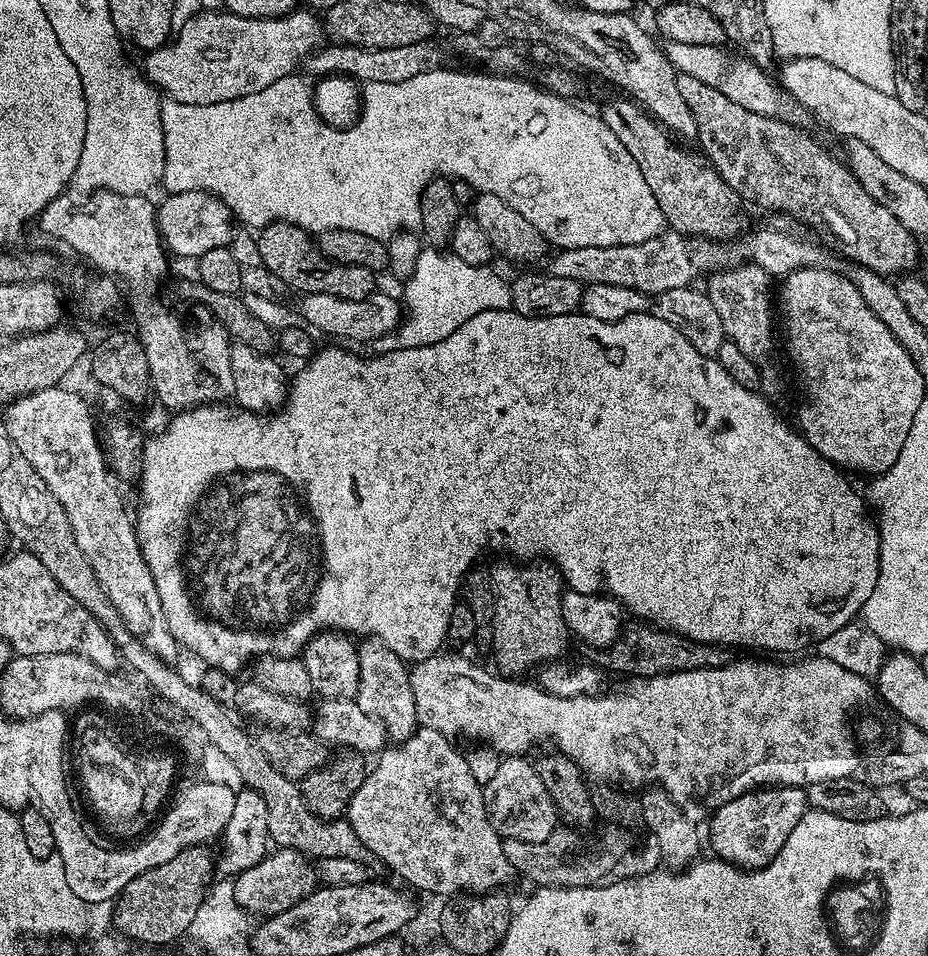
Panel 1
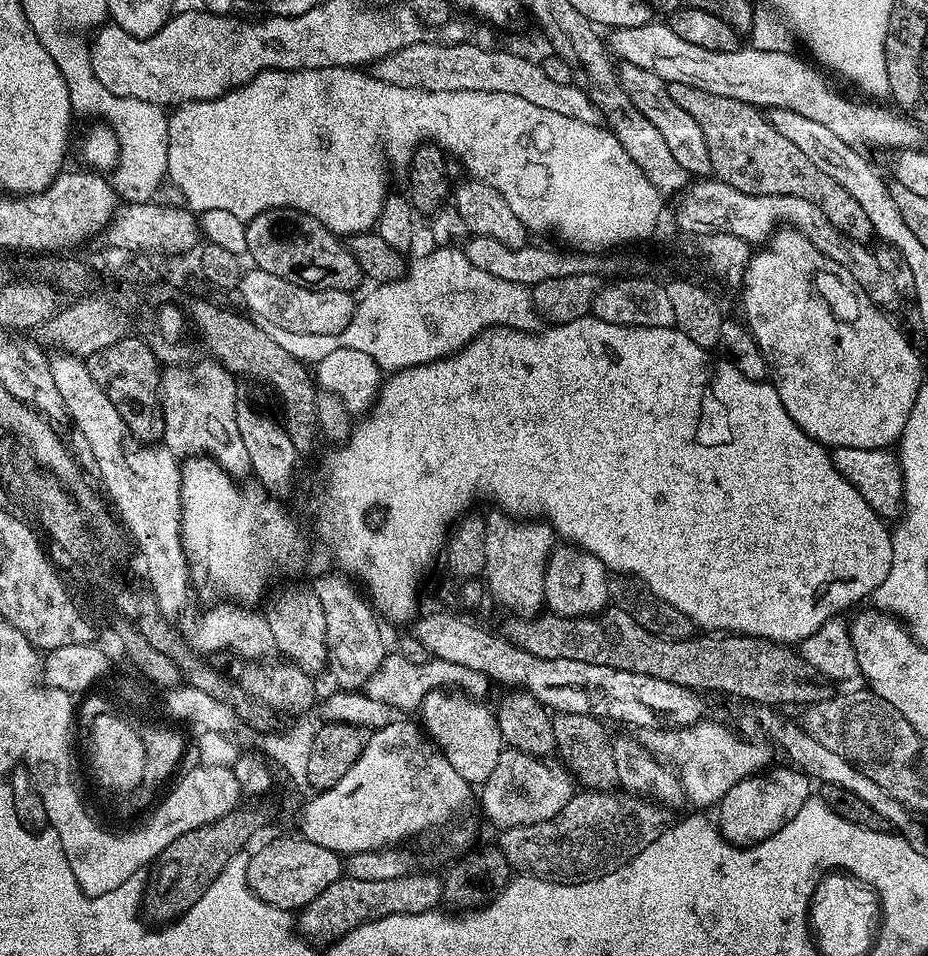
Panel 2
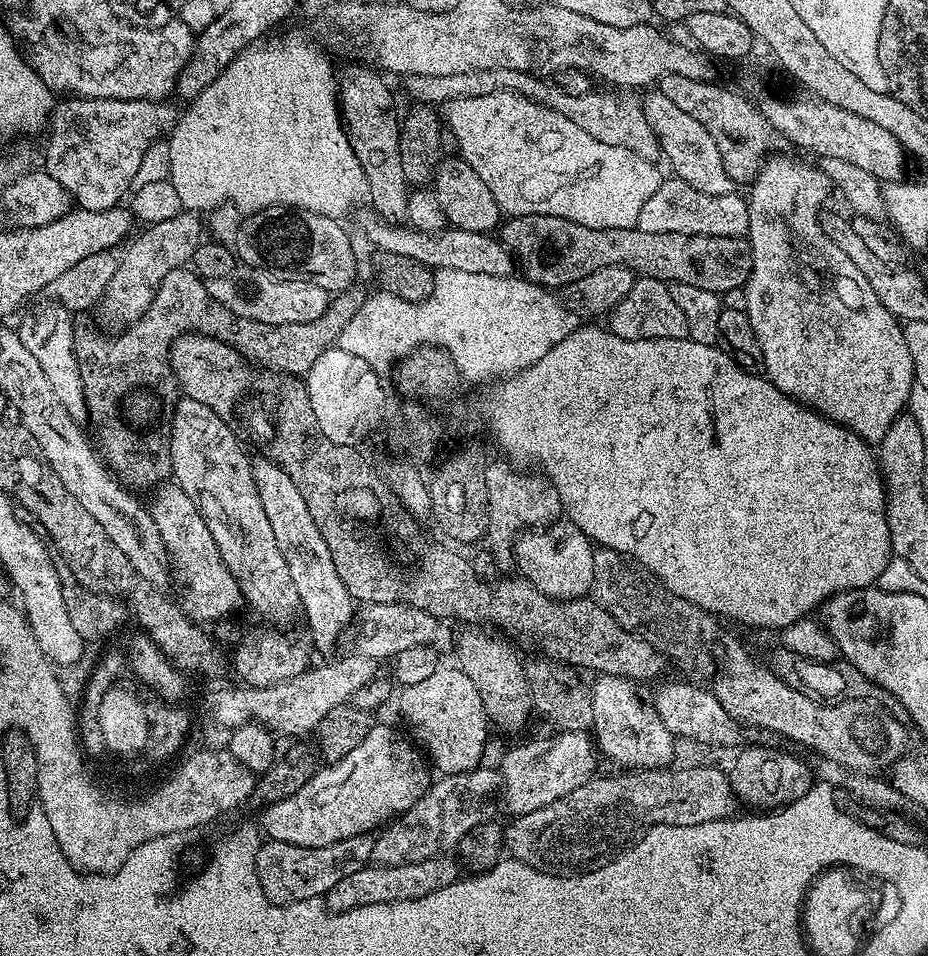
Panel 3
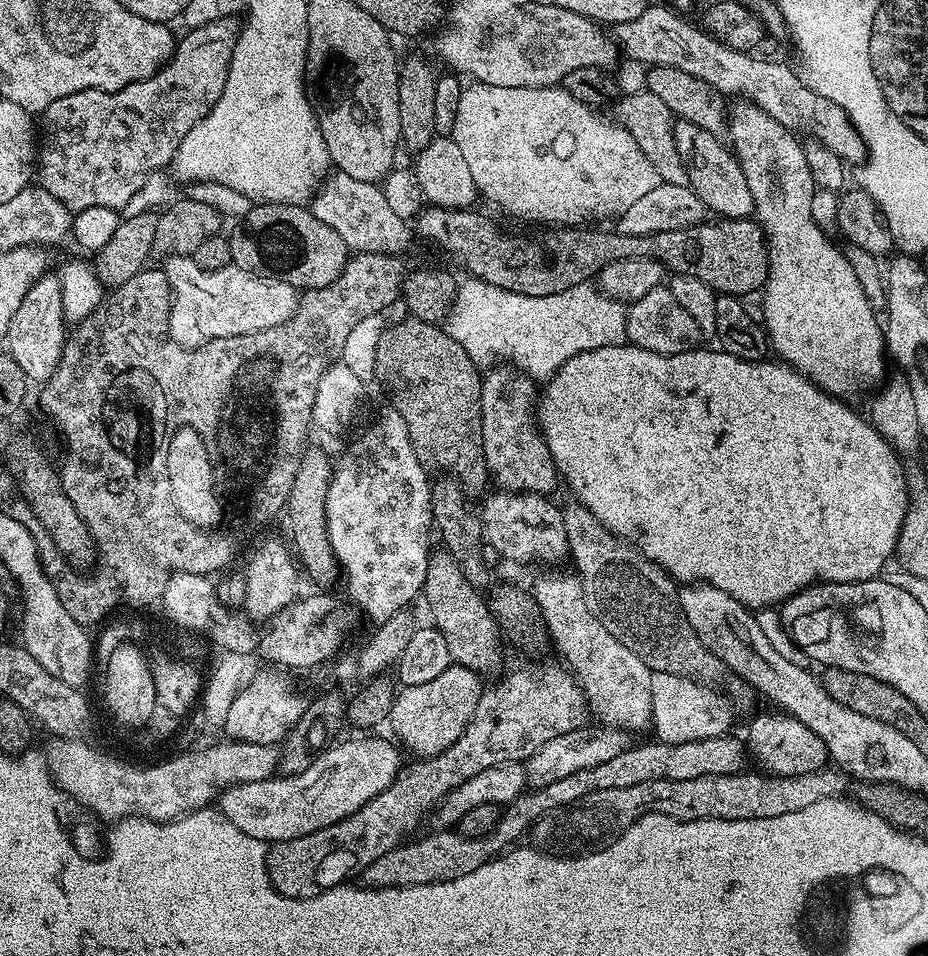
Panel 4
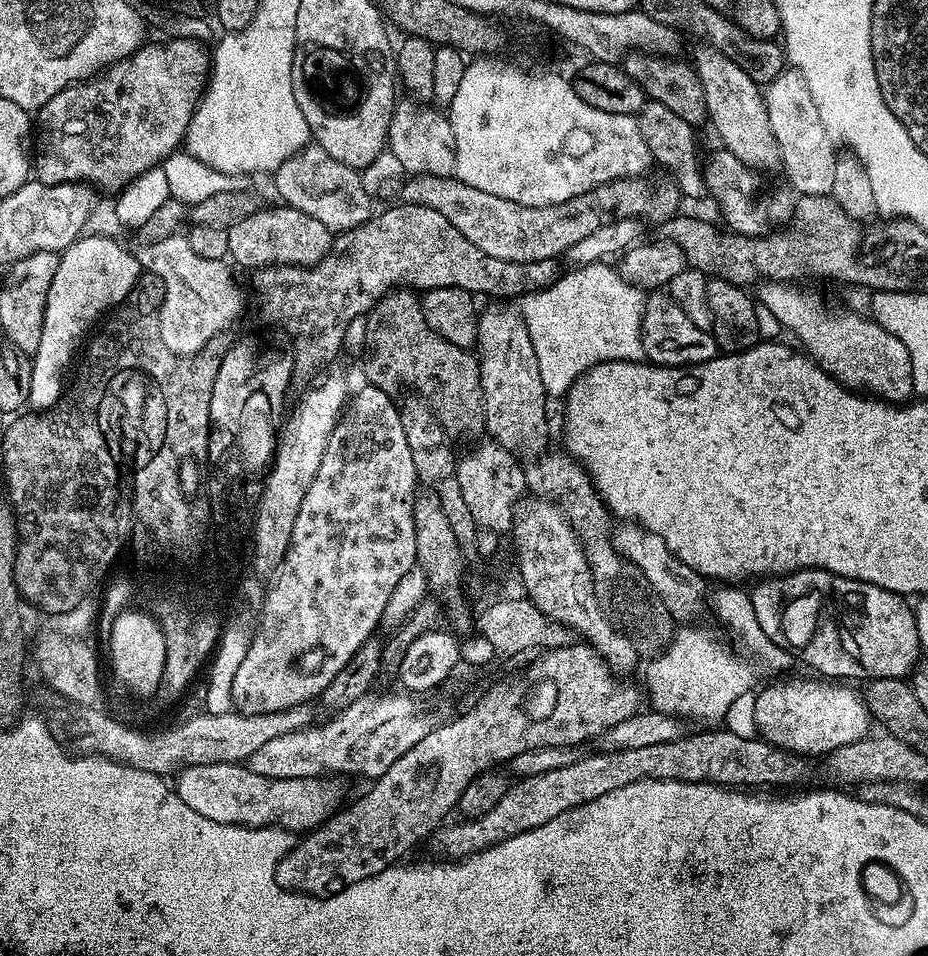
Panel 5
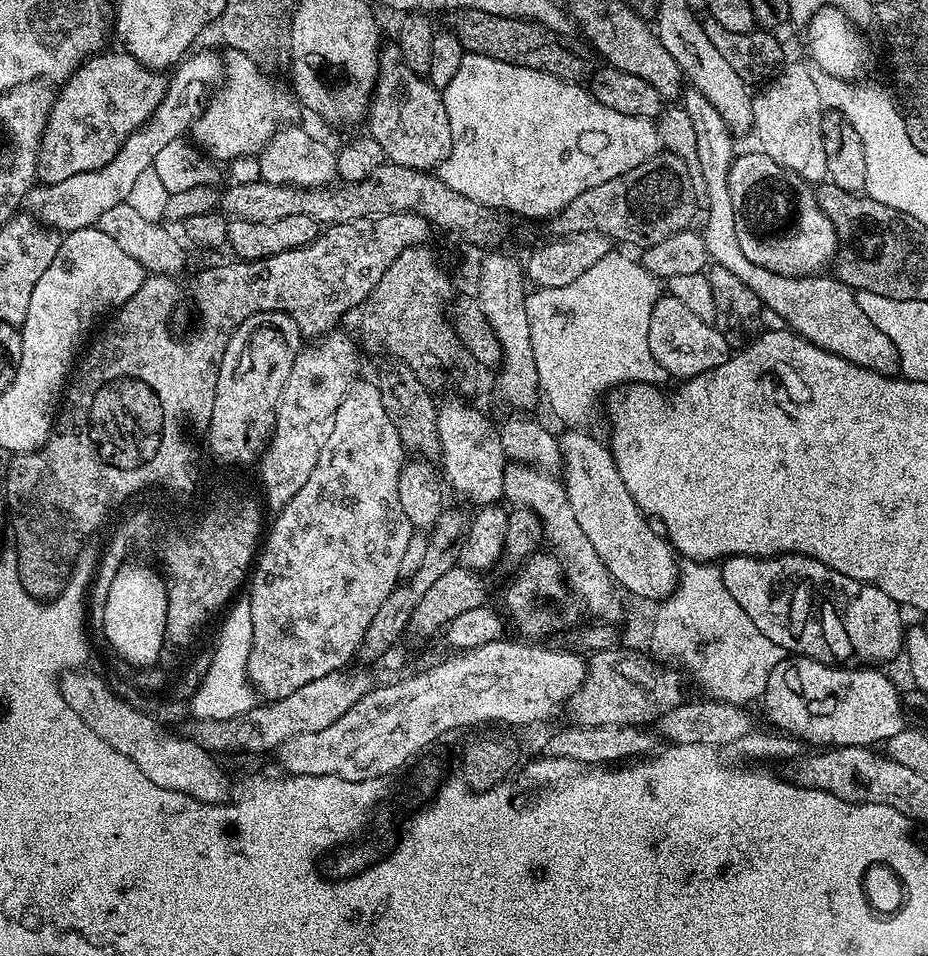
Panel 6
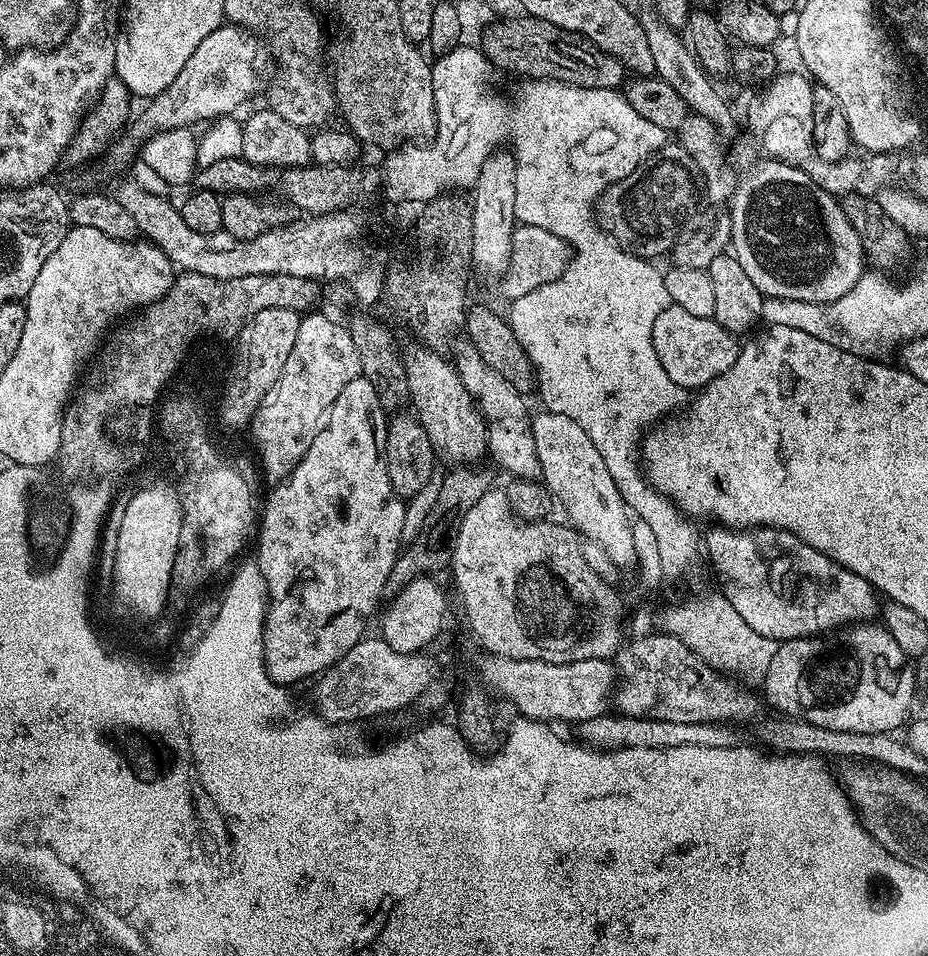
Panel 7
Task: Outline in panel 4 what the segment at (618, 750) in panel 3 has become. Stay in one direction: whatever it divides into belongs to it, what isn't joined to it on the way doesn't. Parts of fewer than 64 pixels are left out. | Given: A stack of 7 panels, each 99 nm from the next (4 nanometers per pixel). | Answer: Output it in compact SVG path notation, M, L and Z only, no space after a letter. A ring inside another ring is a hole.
M544 570L544 573L530 585L540 616L548 627L551 645L564 657L563 663L570 666L580 689L588 699L588 710L596 716L601 725L622 728L635 734L652 723L652 703L650 702L650 678L653 671L634 654L586 606L582 594L579 575L560 570Z

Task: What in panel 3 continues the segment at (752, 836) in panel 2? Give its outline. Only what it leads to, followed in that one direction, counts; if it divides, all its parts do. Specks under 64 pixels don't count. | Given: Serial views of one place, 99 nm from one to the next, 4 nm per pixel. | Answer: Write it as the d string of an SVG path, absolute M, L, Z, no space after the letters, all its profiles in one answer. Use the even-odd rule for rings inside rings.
M744 746L735 753L736 761L728 772L728 781L741 805L753 804L756 810L776 810L785 804L800 800L802 794L812 789L814 772L804 760L792 752L780 748L748 748Z

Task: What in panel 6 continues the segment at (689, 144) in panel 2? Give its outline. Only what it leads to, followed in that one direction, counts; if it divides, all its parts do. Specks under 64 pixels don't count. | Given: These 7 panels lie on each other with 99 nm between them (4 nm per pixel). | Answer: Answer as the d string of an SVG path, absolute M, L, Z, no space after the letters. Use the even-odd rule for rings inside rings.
M764 151L744 152L735 157L728 175L730 186L730 202L734 202L734 222L738 246L742 246L742 254L754 266L762 266L772 270L774 274L783 276L815 276L823 273L824 268L833 263L840 247L840 239L834 230L834 222L826 218L826 214L818 206L813 185L789 171L784 171L773 158Z

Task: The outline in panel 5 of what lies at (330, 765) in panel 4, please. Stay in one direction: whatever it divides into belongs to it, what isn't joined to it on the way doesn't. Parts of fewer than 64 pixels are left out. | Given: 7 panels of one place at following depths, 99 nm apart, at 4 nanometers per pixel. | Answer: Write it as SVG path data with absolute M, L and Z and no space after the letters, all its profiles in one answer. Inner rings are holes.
M243 763L194 764L175 773L179 803L210 818L210 822L237 824L243 828L285 828L293 834L307 834L320 827L337 811L336 792L328 778L266 778L254 774Z

